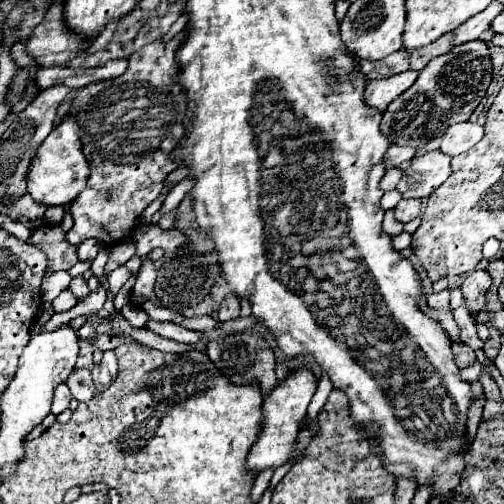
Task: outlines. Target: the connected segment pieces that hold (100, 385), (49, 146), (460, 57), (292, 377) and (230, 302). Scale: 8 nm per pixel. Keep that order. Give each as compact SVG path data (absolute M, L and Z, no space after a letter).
M106 351L104 359L100 365L92 367L92 377L94 377L94 385L98 391L104 391L106 387L110 387L110 383L116 379L118 375L118 361L114 351Z
M62 117L60 125L52 129L52 133L44 139L44 143L38 147L32 163L28 179L28 193L34 201L44 205L68 205L78 197L80 191L84 191L88 181L90 169L88 161L82 153L82 141L80 141L80 127L74 117Z
M470 41L450 53L434 57L418 75L414 85L396 97L384 111L380 131L390 143L422 149L434 137L442 137L452 123L468 121L492 79L492 61L484 41Z
M302 367L302 369L296 369L296 371L288 373L288 377L268 393L268 397L264 399L264 405L262 405L266 423L264 423L260 435L258 435L258 441L254 443L254 447L250 449L248 459L246 459L246 467L250 471L260 473L260 471L264 471L268 467L276 469L276 467L284 465L292 457L294 447L296 447L298 425L306 415L308 403L310 403L312 395L316 393L316 387L318 387L318 379L314 377L314 373L310 369L306 369L306 367Z
M230 293L230 295L226 295L224 301L220 303L218 317L220 317L220 321L224 323L224 321L230 321L230 319L236 319L238 315L240 315L240 299L238 299L234 293Z

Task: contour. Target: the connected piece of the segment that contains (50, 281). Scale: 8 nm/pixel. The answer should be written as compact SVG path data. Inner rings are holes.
M58 271L58 273L46 275L42 281L42 299L56 299L60 295L60 291L68 289L70 279L72 277L68 271Z

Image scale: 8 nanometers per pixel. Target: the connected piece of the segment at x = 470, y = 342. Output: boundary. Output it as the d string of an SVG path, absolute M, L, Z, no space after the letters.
M464 305L454 311L454 321L456 321L458 329L460 329L460 339L462 339L470 349L474 349L474 351L484 349L484 341L478 337L474 319L472 319L472 315L468 313L468 309L466 309Z

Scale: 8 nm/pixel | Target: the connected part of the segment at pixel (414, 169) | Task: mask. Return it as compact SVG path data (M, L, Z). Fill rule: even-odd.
M430 151L416 155L410 165L404 169L404 177L398 183L396 191L402 197L424 199L430 197L448 177L450 177L450 157L442 151Z

